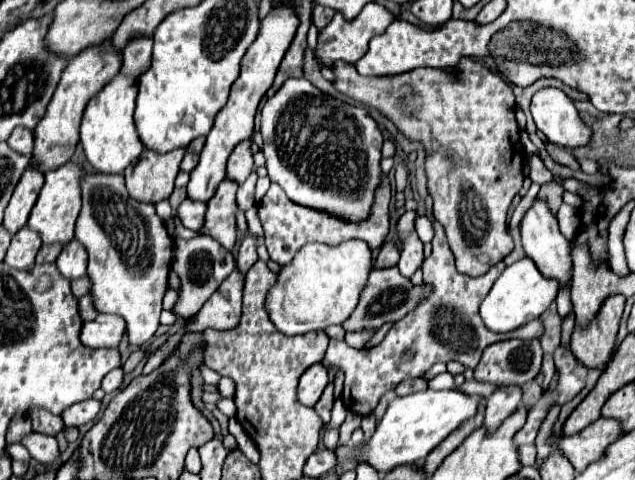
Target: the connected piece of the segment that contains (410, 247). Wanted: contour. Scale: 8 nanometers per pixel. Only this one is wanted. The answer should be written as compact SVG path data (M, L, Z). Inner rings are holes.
M406 212L398 220L398 234L400 234L400 240L402 240L402 256L400 256L400 262L398 262L398 270L404 278L412 278L412 274L418 268L422 268L422 262L424 262L422 242L416 236L414 220L416 220L416 212Z

